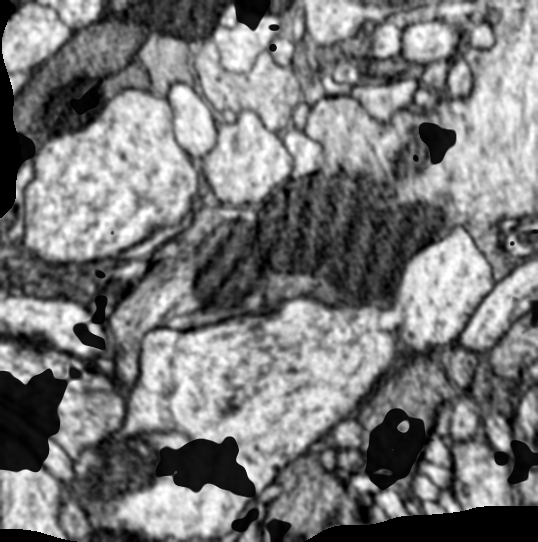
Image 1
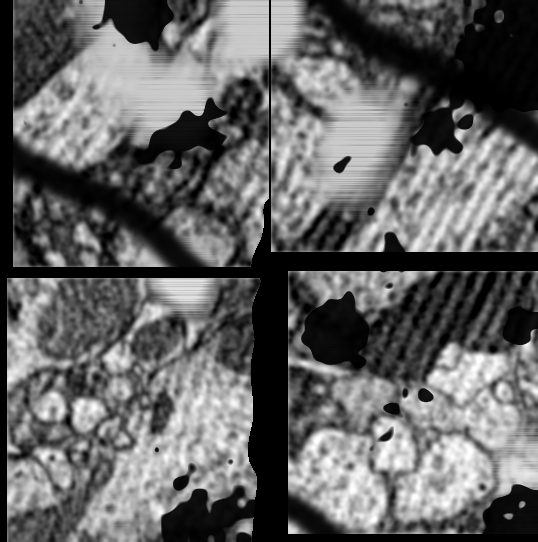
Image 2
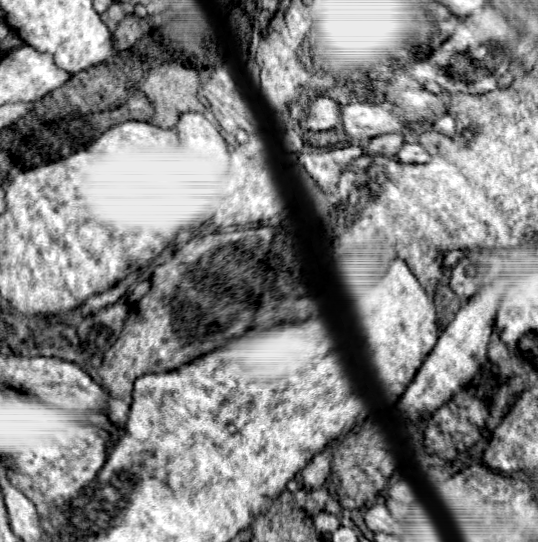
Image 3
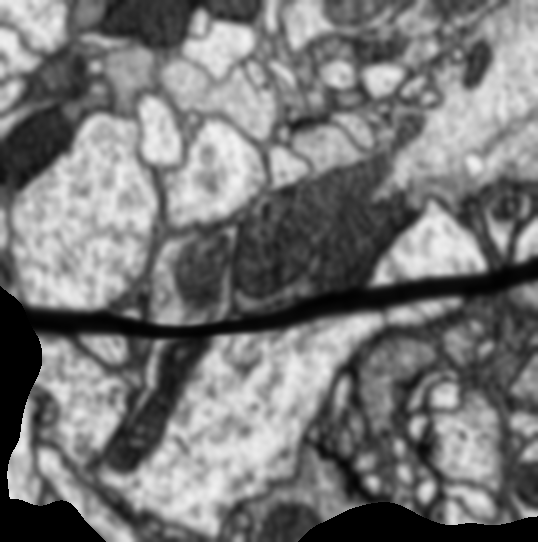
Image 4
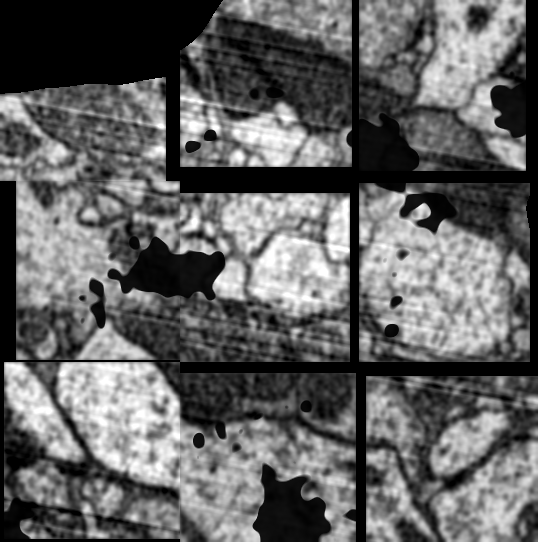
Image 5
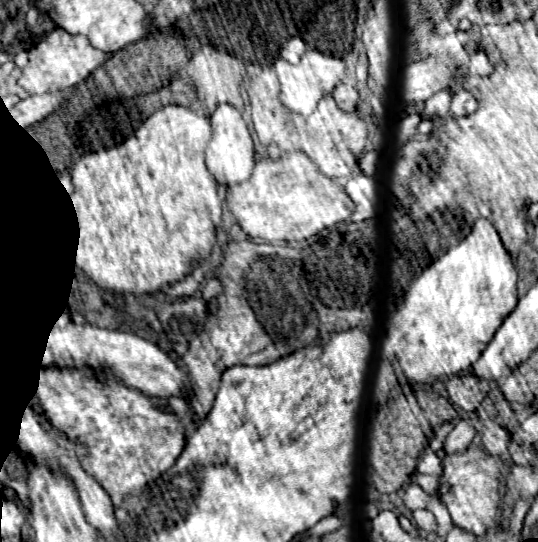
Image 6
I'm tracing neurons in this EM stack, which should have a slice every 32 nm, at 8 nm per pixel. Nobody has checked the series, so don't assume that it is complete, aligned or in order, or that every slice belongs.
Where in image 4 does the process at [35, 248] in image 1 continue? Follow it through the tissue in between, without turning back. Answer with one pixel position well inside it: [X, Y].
[85, 235]

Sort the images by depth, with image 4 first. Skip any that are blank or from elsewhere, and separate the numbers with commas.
4, 2, 5, 3, 6, 1

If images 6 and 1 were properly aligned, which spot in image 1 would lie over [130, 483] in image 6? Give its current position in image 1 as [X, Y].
[84, 441]

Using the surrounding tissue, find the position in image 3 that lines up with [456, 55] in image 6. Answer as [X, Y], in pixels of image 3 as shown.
[418, 111]

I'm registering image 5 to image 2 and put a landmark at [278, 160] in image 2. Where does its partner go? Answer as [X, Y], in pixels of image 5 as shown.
[505, 515]

